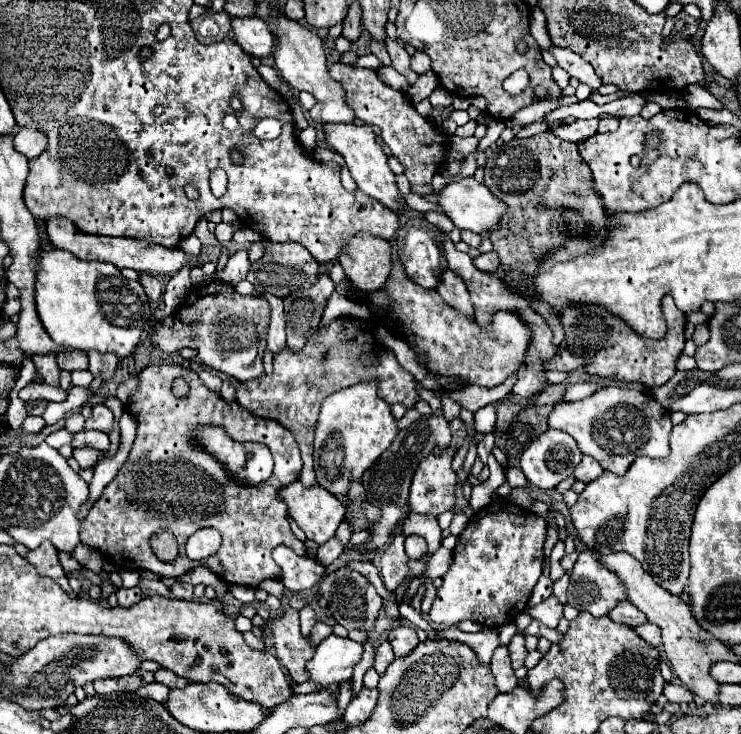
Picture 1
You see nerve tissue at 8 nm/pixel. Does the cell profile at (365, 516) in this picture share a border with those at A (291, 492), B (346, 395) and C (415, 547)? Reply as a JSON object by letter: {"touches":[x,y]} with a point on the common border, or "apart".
{"A":{"touches":[345,509]},"B":{"touches":[348,486]},"C":"apart"}

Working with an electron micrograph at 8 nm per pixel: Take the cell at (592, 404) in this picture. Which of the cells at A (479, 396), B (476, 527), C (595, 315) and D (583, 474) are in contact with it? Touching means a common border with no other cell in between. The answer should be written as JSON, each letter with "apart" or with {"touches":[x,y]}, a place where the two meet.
{"A":"apart","B":"apart","C":{"touches":[643,388]},"D":{"touches":[596,460]}}

